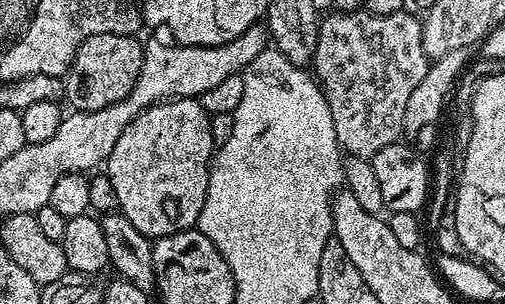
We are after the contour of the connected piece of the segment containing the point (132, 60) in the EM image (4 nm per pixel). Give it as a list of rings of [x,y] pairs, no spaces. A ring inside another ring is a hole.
[[[91,35],[83,39],[79,51],[75,51],[75,59],[63,78],[65,82],[64,104],[70,110],[86,113],[87,111],[103,111],[103,107],[111,107],[111,103],[119,103],[131,91],[139,71],[143,67],[145,46],[136,36]]]

